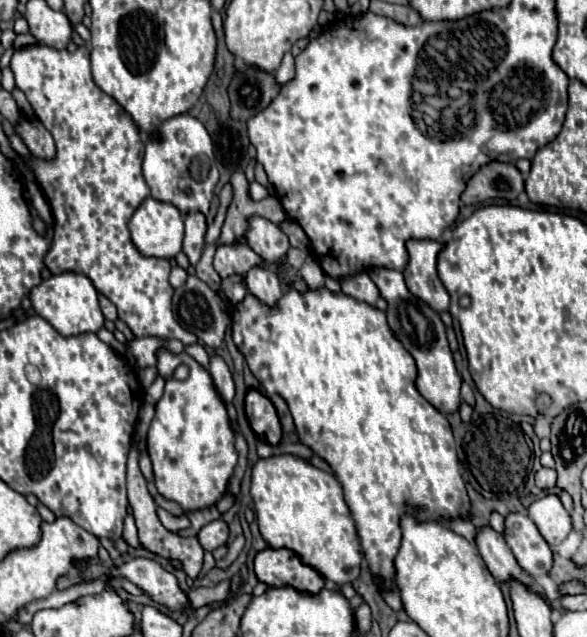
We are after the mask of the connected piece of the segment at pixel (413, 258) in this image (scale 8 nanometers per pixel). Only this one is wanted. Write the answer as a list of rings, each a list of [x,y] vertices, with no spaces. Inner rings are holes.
[[[408,239],[408,265],[404,269],[404,279],[408,289],[428,303],[436,313],[450,309],[450,295],[442,285],[436,269],[436,261],[444,243],[432,239]]]

